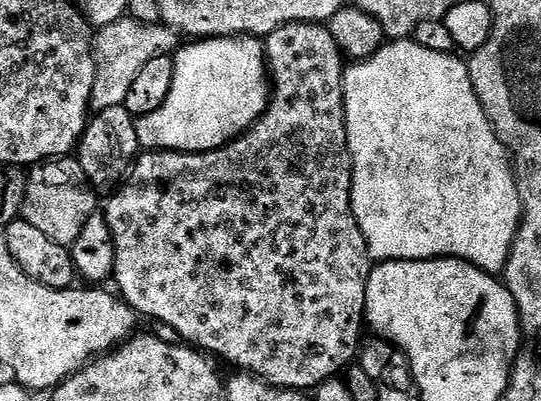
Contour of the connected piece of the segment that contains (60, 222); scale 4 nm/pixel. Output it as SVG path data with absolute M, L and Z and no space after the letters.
M65 157L39 164L27 172L28 188L24 194L22 217L34 229L58 245L71 248L83 232L87 219L98 211L97 192L90 186L79 158Z

